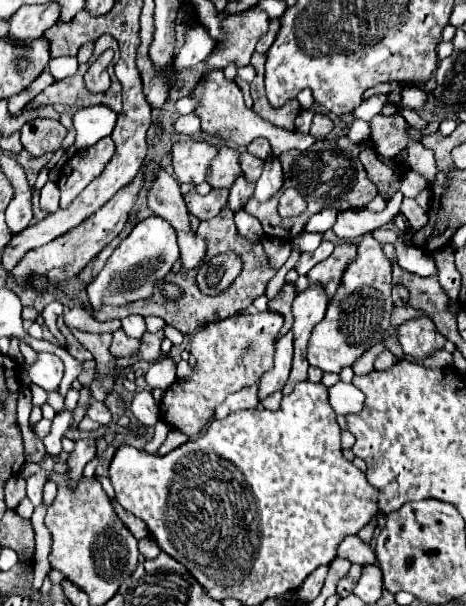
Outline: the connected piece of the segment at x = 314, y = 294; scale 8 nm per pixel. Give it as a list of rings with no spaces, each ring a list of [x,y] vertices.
[[[306,288],[304,292],[300,292],[292,304],[292,312],[294,312],[294,364],[292,364],[292,372],[290,372],[290,380],[286,382],[282,394],[288,396],[296,382],[308,380],[308,366],[306,364],[306,344],[310,338],[312,328],[322,320],[324,312],[328,308],[328,300],[326,300],[326,292],[322,292],[322,288]]]

